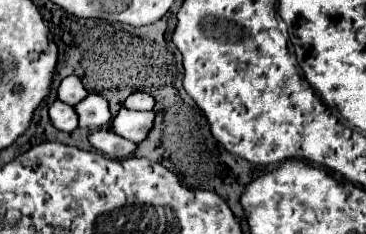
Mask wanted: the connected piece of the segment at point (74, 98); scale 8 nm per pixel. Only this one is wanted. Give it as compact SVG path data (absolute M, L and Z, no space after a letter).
M74 75L66 77L58 87L58 99L72 105L72 107L78 105L86 95L88 95L88 91L84 89L80 77L74 77Z

